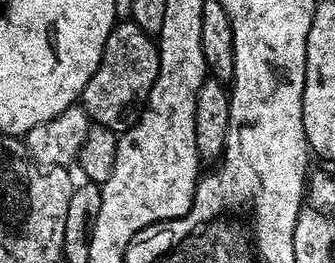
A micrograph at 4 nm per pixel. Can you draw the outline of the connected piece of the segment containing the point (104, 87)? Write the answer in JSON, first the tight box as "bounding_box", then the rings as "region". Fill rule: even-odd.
{"bounding_box":[82,20,160,136],"region":[[[131,20],[117,21],[113,26],[110,36],[106,40],[106,48],[102,52],[102,60],[90,76],[90,84],[86,84],[82,95],[82,105],[89,119],[102,128],[110,128],[117,136],[124,134],[140,118],[144,106],[150,96],[150,88],[154,88],[154,80],[160,75],[160,47],[157,39],[148,34],[138,24]]]}

